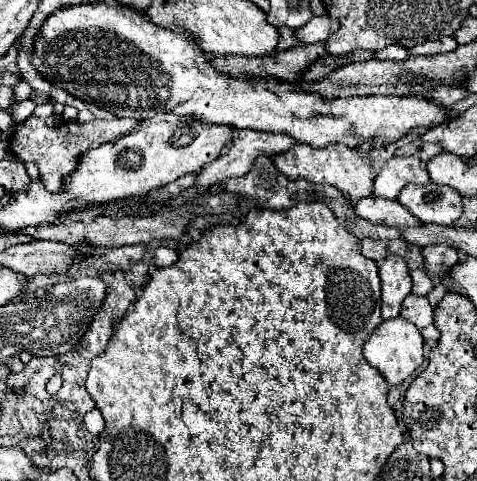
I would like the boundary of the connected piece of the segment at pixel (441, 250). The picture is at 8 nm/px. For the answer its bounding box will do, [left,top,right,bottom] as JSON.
[422,243,460,281]

